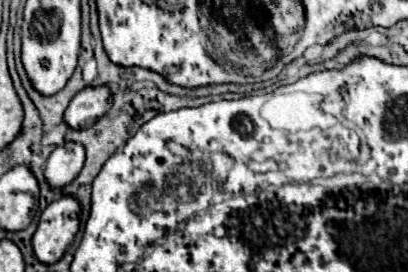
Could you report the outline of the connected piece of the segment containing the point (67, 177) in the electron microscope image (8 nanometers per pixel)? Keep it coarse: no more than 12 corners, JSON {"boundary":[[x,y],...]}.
{"boundary":[[56,146],[46,160],[52,188],[70,184],[84,166],[84,146]]}

